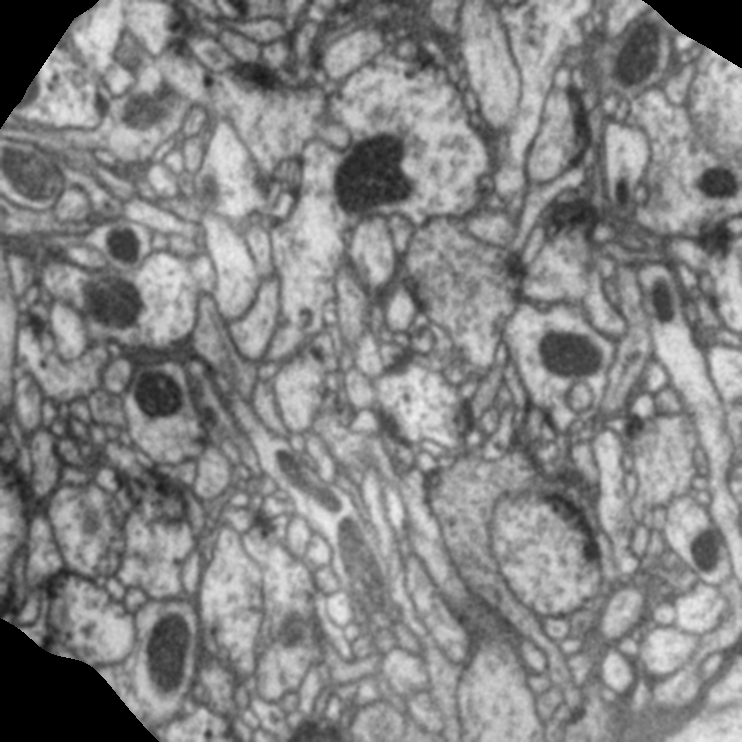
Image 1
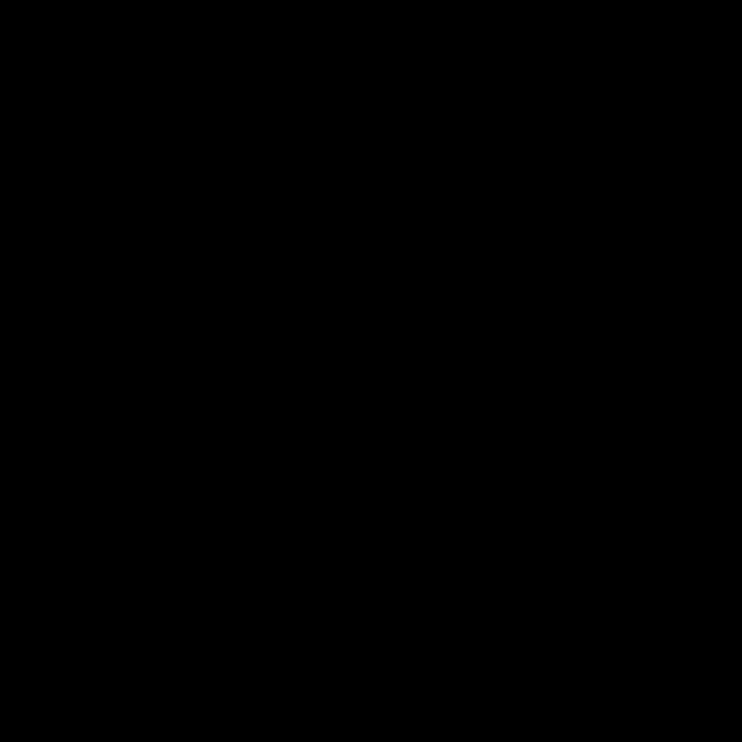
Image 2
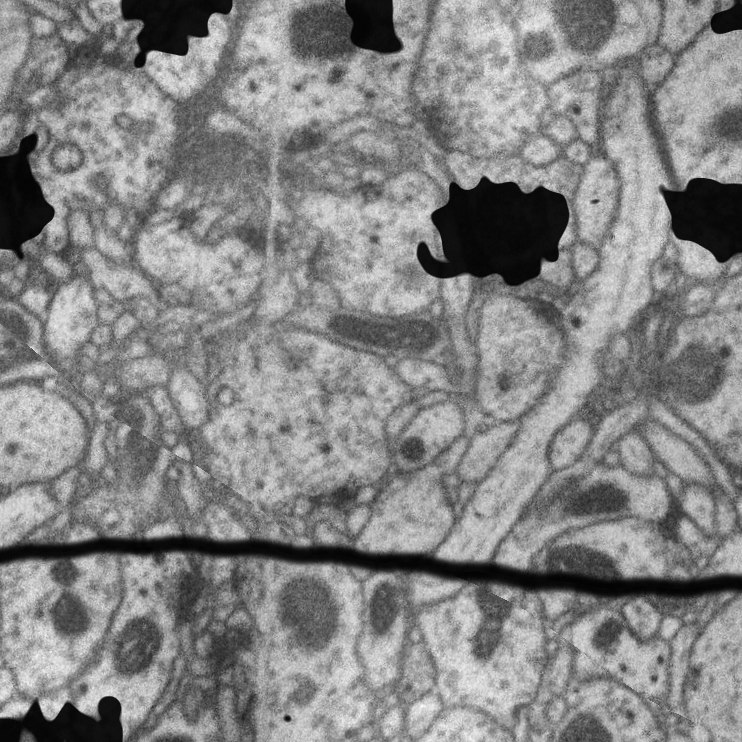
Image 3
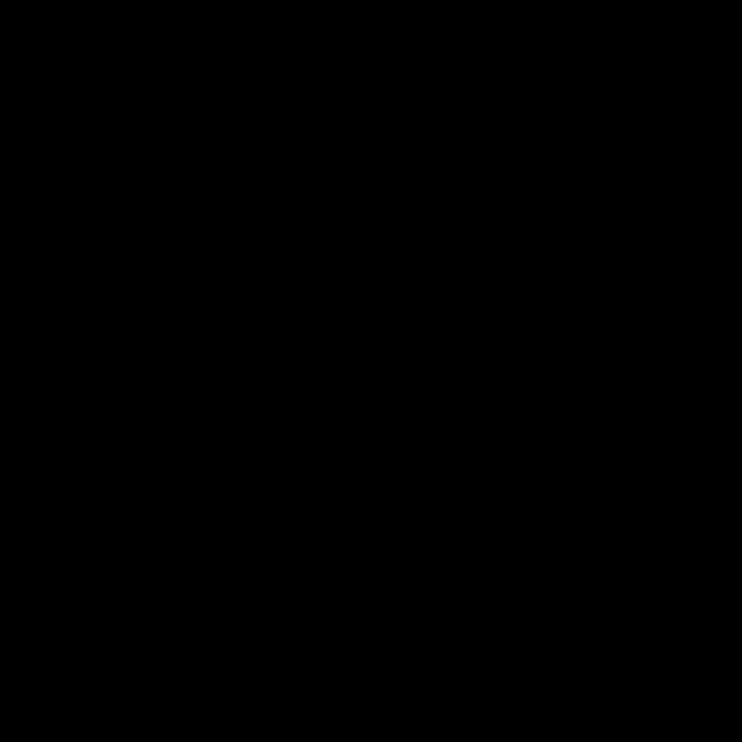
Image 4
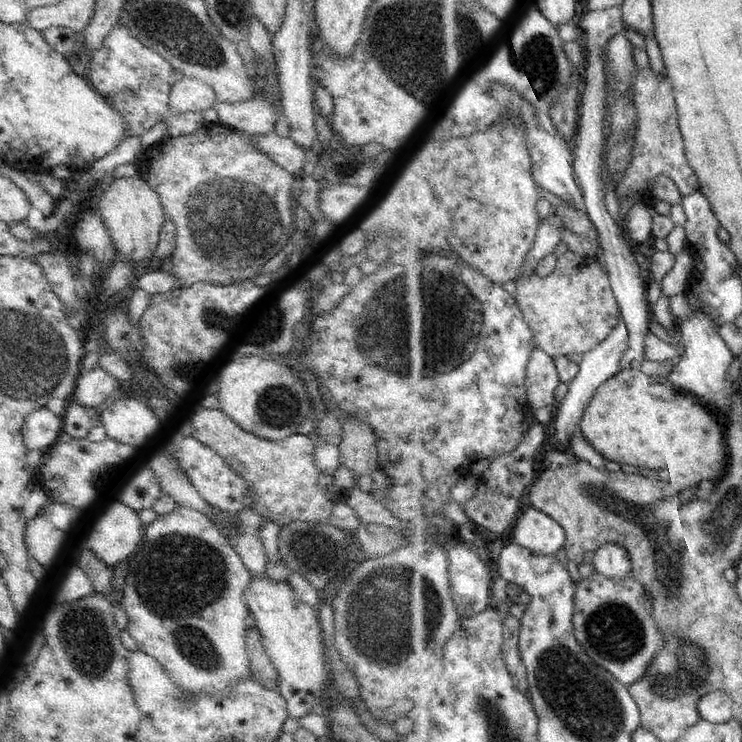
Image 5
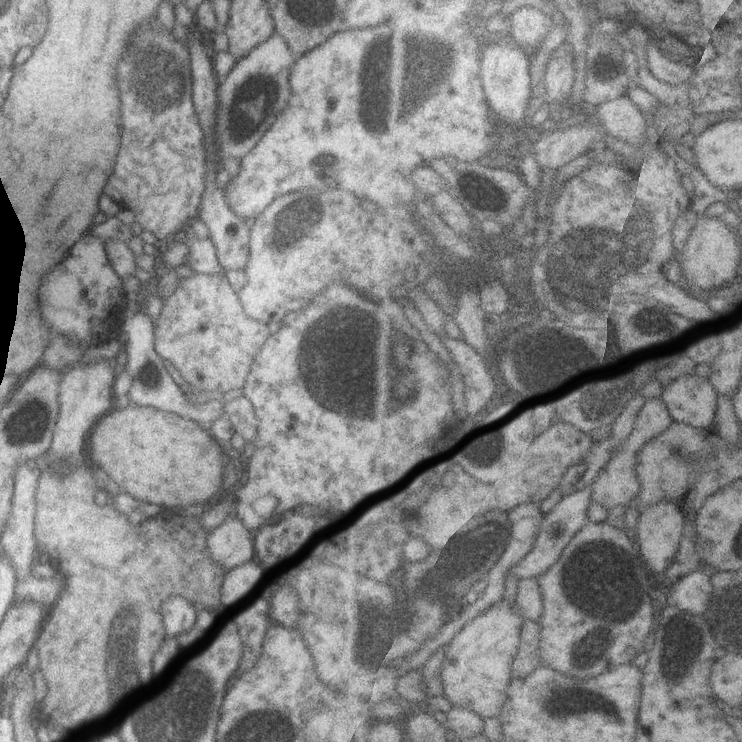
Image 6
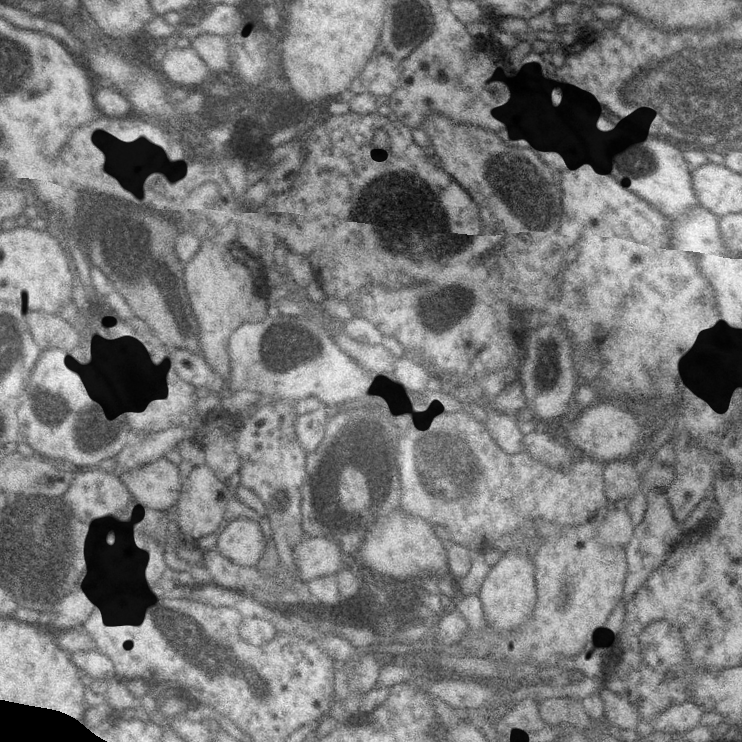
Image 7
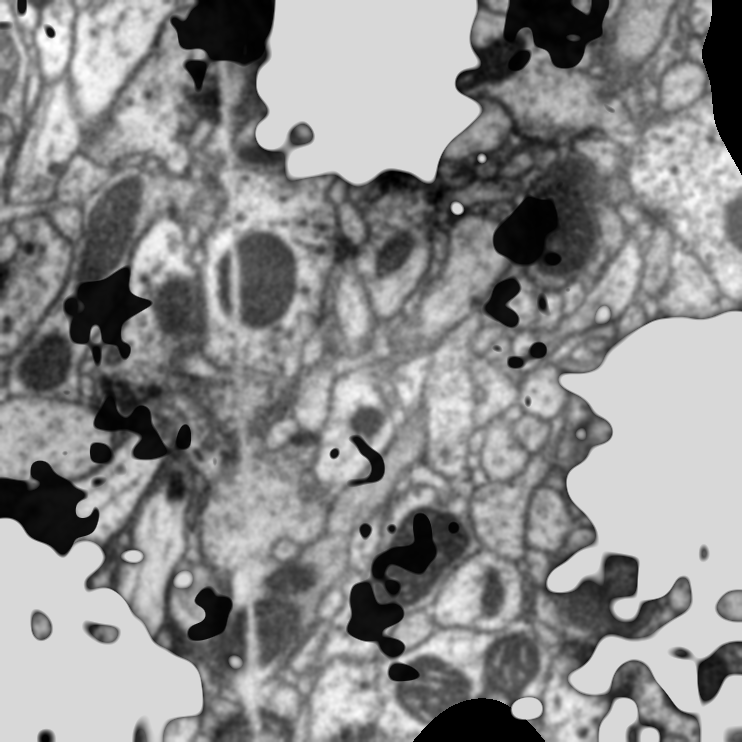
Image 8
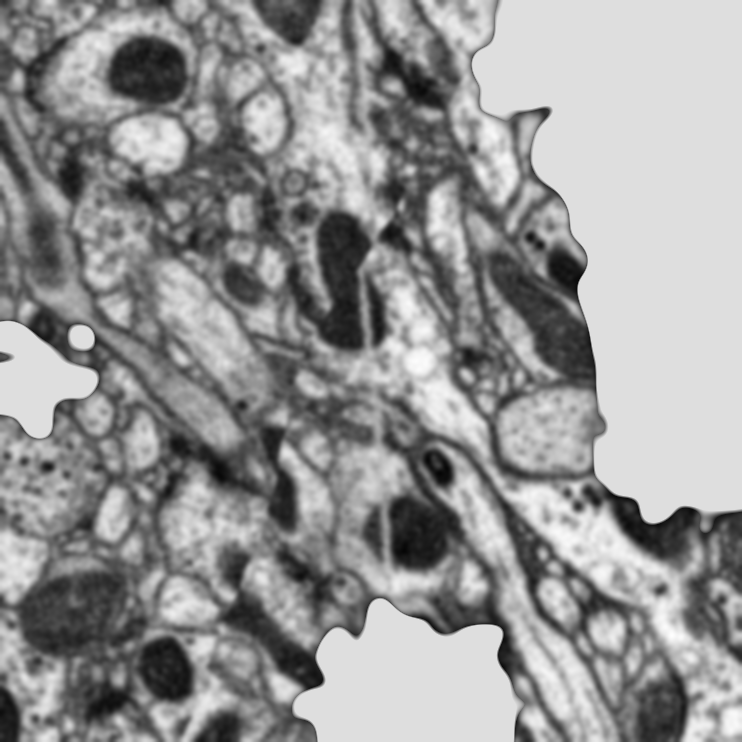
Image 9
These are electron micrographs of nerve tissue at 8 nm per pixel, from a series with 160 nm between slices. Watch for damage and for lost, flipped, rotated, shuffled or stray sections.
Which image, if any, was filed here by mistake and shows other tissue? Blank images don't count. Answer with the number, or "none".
1

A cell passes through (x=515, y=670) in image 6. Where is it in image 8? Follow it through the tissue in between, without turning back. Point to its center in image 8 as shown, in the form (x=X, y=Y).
(x=416, y=629)

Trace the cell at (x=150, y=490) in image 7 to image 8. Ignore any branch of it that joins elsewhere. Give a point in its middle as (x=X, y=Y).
(x=501, y=457)

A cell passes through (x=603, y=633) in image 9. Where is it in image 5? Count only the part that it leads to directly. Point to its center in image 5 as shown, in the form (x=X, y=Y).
(x=611, y=560)

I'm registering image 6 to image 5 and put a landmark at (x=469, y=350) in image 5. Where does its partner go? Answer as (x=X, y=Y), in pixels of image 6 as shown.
(x=328, y=396)

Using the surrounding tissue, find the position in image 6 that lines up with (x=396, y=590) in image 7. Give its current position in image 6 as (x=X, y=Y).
(x=727, y=281)

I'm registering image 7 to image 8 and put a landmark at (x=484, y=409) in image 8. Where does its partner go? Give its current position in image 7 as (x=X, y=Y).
(x=242, y=472)

